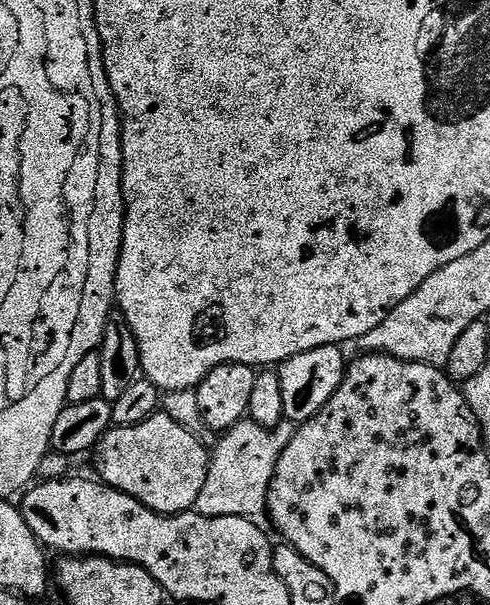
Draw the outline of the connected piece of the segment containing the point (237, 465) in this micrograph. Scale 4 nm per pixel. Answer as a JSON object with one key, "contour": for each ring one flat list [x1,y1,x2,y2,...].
{"contour":[[250,418,242,420,224,433,219,444,212,449,210,470,205,486,194,509,203,517,257,518,266,511,268,488,272,484,277,462,292,441,296,425,284,420,275,428,259,426]]}

